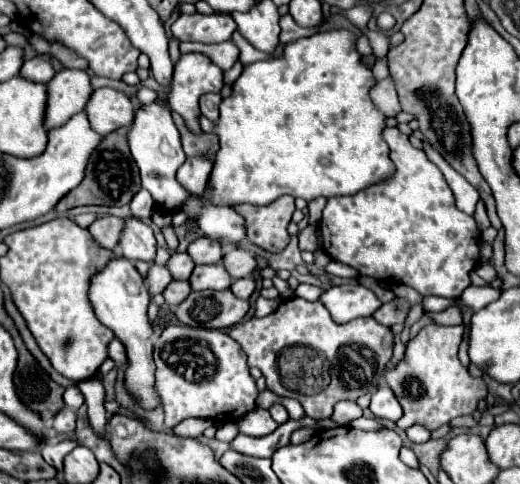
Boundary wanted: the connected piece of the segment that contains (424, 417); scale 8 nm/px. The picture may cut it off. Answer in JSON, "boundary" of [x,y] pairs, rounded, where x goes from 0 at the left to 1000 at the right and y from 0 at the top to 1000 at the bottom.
{"boundary":[[[831,667],[808,680],[804,692],[785,705],[777,742],[742,762],[742,791],[777,845],[777,857],[765,870],[769,886],[785,886],[788,878],[808,874],[835,890],[846,878],[862,878],[877,862],[908,857],[919,829],[935,820],[931,787],[912,783],[881,746],[885,700],[888,676],[854,676]]]}

